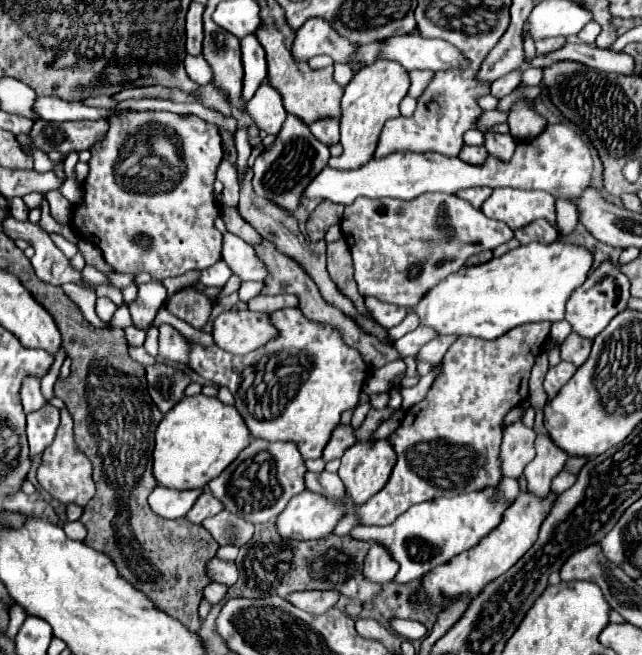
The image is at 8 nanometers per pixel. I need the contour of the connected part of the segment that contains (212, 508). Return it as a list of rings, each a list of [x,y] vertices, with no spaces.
[[[204,490],[204,494],[196,500],[192,510],[186,514],[186,520],[192,524],[202,524],[206,518],[218,514],[220,510],[224,510],[224,506],[210,494],[210,490]]]

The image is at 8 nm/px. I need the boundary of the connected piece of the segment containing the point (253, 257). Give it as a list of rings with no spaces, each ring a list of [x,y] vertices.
[[[230,232],[224,234],[222,258],[232,268],[232,272],[238,274],[242,280],[266,280],[268,278],[266,264],[258,258],[254,248],[248,246],[236,234],[230,234]]]

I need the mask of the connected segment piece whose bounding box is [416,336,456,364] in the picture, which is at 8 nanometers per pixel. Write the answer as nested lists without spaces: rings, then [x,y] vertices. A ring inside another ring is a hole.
[[[438,336],[438,338],[430,340],[428,344],[424,344],[416,358],[418,358],[418,360],[422,360],[422,362],[438,364],[438,362],[444,358],[446,350],[450,348],[450,344],[452,344],[454,340],[456,340],[456,336]]]

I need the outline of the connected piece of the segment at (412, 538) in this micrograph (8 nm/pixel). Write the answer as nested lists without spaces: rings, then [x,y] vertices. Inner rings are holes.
[[[486,488],[472,494],[460,494],[456,498],[440,498],[430,502],[420,502],[408,508],[396,522],[388,526],[354,526],[350,536],[356,540],[376,542],[384,546],[390,556],[400,564],[400,570],[394,578],[396,584],[408,584],[420,580],[424,574],[434,570],[440,564],[446,564],[460,552],[476,546],[492,528],[502,520],[502,512],[508,504],[496,502],[496,490]]]

